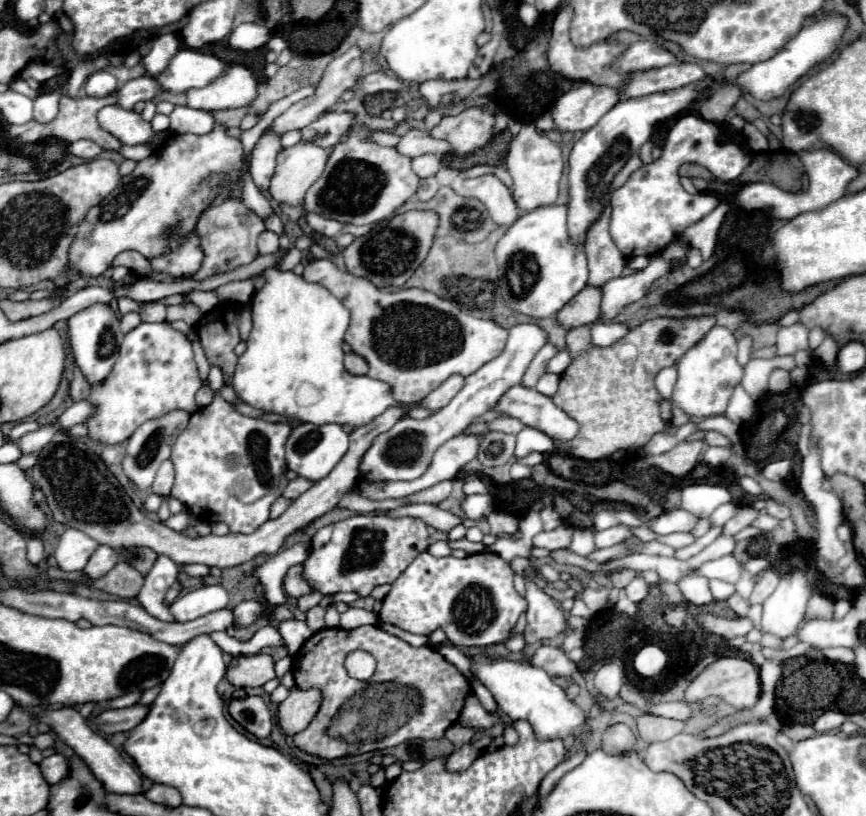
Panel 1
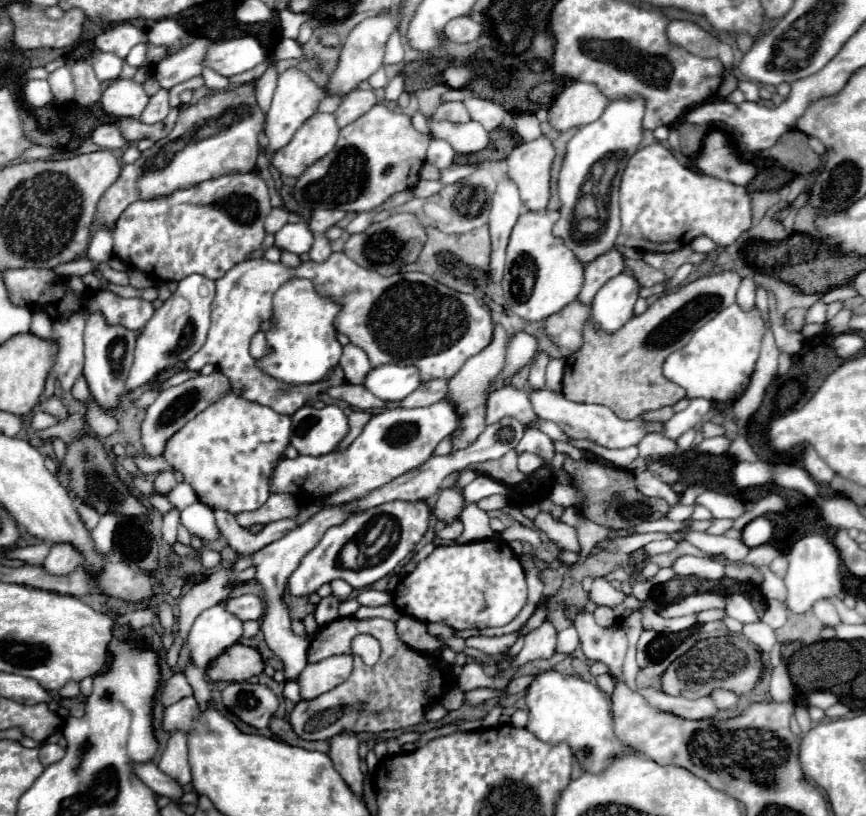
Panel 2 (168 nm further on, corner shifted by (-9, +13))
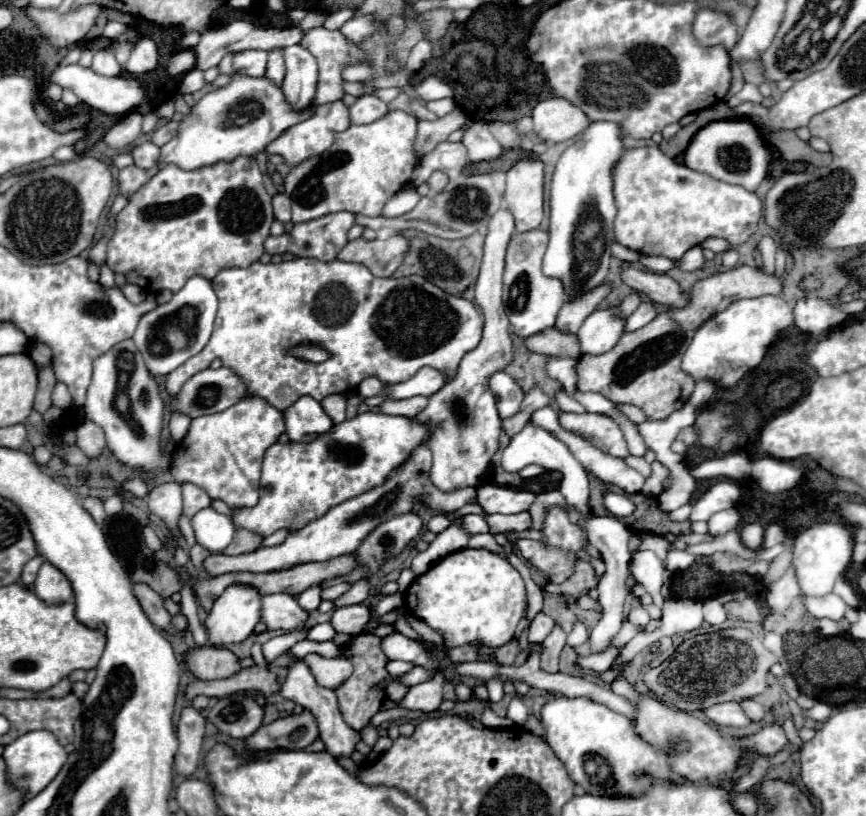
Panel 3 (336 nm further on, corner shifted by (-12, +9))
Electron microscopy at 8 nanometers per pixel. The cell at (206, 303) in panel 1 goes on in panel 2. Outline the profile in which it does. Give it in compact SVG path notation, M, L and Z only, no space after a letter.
M200 274L186 276L178 282L178 290L164 302L160 310L154 312L150 322L140 330L134 352L134 366L130 368L126 380L126 392L148 384L162 368L174 364L176 360L188 360L202 348L210 326L210 304L214 300L214 292L216 282Z

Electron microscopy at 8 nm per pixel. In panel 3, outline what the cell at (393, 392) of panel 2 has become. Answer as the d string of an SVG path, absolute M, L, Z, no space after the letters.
M431 366L421 368L413 378L401 384L385 386L385 394L367 398L365 404L371 408L377 408L385 398L411 398L411 396L431 396L435 394L443 384L447 382L447 376L441 370L433 370Z

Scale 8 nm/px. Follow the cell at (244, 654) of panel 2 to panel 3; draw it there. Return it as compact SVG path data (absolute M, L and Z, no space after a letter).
M215 646L193 648L185 654L183 660L187 670L193 672L193 676L199 680L229 678L241 670L239 658L233 652L225 648L215 648Z

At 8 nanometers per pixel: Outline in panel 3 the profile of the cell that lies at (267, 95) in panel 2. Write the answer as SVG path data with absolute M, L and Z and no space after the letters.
M281 48L269 52L269 62L267 62L267 74L265 76L269 80L273 80L275 84L283 82L283 78L285 78L285 62L283 62Z

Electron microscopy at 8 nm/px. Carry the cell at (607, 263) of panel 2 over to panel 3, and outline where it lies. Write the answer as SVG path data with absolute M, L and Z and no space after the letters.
M601 284L601 286L581 294L579 298L565 302L565 306L557 314L555 328L565 334L577 334L583 320L605 300L607 294L609 294L609 286Z

